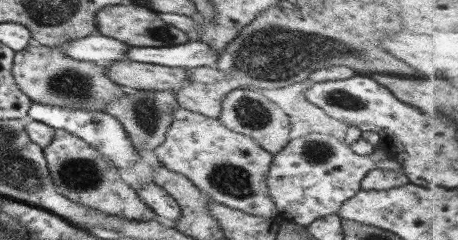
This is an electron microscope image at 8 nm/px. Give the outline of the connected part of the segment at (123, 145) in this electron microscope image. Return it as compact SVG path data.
M31 101L26 119L39 121L48 125L48 127L52 126L54 130L64 130L73 136L79 137L84 143L88 143L92 149L96 149L104 159L108 159L116 170L128 169L140 159L138 150L130 144L122 124L105 112L51 107L50 105Z

